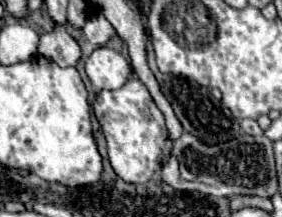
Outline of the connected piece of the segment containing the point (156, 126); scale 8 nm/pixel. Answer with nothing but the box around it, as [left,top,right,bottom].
[93,78,173,184]

